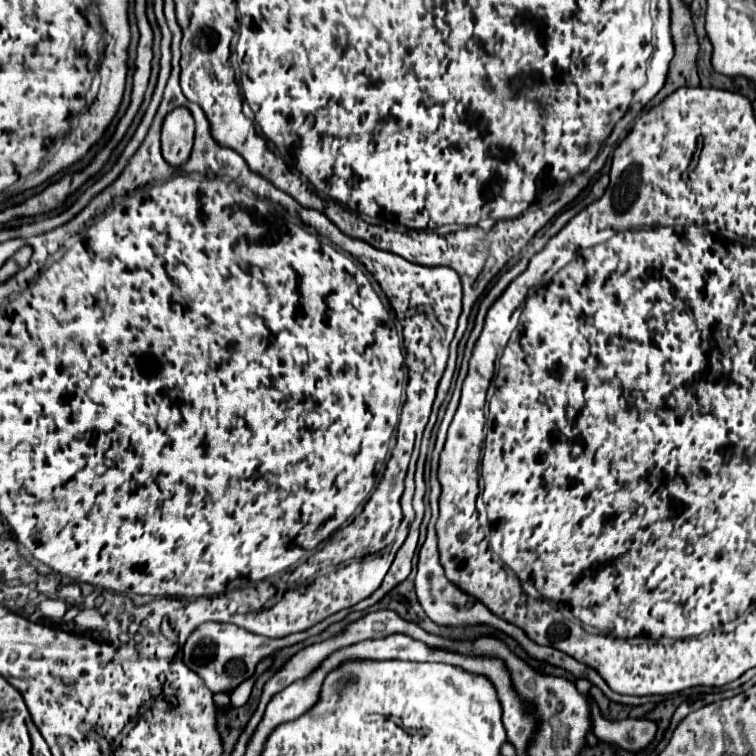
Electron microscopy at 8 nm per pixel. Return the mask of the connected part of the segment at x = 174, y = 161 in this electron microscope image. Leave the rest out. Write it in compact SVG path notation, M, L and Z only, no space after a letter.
M177 107L163 119L161 127L161 149L163 157L171 165L183 165L189 159L193 147L195 123L187 107Z

